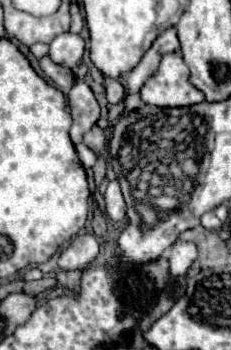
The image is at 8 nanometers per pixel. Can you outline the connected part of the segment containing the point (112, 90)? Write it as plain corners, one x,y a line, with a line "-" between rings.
105,79
105,91
107,91
107,101
109,101
109,103
121,103
121,101
123,101
125,87
123,87
121,81

